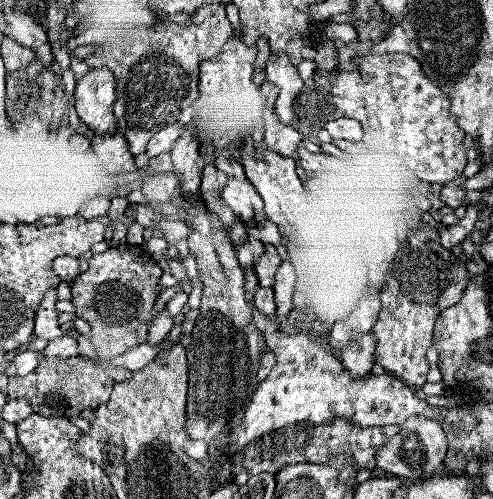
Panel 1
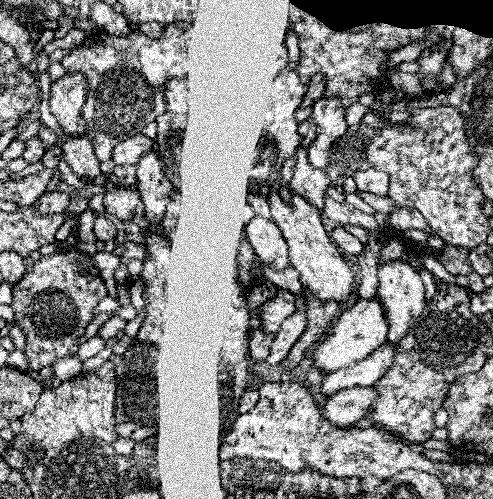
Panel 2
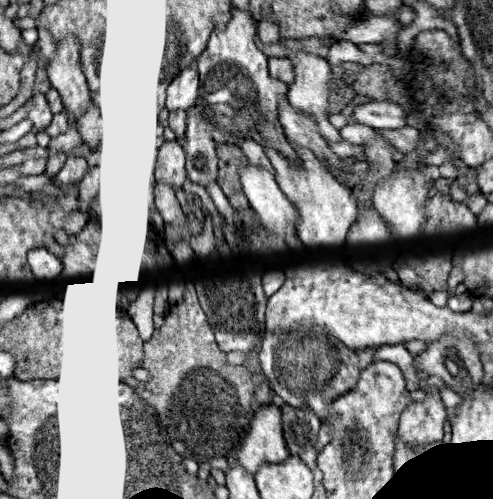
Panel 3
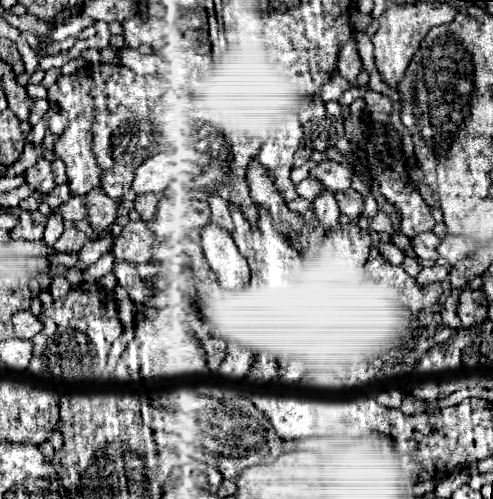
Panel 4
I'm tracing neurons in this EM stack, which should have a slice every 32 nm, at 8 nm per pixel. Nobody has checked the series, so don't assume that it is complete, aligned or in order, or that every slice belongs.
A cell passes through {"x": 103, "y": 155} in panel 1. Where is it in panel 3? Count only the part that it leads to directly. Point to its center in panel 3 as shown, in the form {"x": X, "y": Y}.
{"x": 93, "y": 129}

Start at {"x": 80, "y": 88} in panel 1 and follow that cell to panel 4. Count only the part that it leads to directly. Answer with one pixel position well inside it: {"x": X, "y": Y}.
{"x": 74, "y": 148}

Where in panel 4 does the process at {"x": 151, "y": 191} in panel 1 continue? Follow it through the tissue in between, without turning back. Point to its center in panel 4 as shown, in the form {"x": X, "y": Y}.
{"x": 134, "y": 244}

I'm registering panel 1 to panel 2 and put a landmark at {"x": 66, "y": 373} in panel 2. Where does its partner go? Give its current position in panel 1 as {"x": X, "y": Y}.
{"x": 137, "y": 363}

